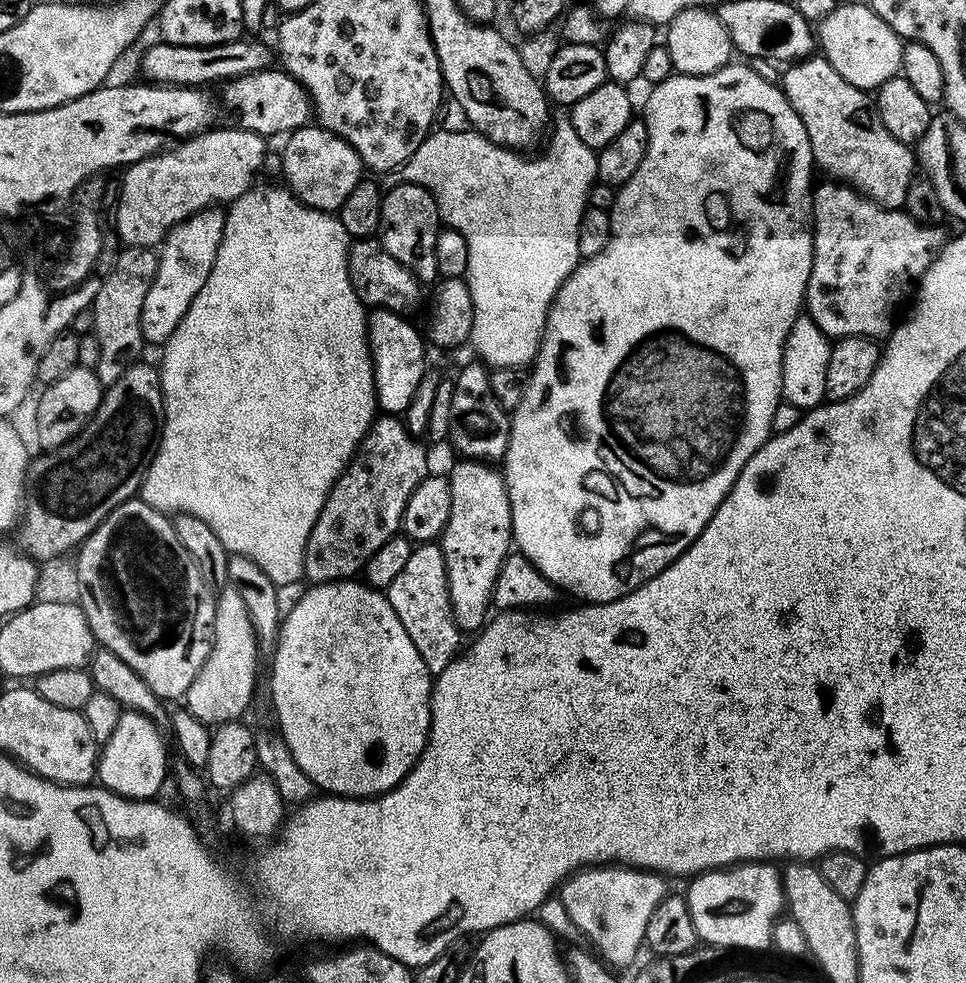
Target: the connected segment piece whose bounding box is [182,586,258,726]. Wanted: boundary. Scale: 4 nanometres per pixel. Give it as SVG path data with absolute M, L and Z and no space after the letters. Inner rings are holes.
M231 586L221 587L216 596L216 613L212 623L212 649L206 662L202 662L202 670L198 670L190 690L182 697L188 712L202 723L215 726L227 724L237 715L236 704L250 707L252 691L256 688L256 652L256 635L246 602L242 602L242 594Z

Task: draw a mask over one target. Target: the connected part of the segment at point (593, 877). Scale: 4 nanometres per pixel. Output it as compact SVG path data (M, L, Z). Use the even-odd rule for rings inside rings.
M606 864L581 868L559 885L558 897L567 914L580 931L581 937L598 953L599 959L609 966L628 964L644 944L646 922L650 914L669 895L669 881L659 872Z

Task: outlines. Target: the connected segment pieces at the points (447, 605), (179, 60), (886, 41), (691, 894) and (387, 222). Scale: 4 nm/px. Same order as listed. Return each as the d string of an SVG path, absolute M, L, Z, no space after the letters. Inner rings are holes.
M422 542L413 547L409 561L405 563L405 567L393 582L390 582L384 593L398 620L405 627L406 634L417 647L427 672L433 676L441 673L457 655L461 633L453 618L452 604L449 602L445 558L439 543Z
M241 38L218 46L174 46L155 42L145 50L140 60L140 72L144 75L141 77L145 81L174 88L200 88L218 80L227 82L239 76L262 72L273 67L274 52L256 39L260 38Z
M837 3L824 20L818 24L818 48L824 59L850 82L850 86L858 86L865 90L875 90L890 78L901 75L902 54L905 41L890 27L867 3Z
M745 862L719 870L701 872L691 877L692 884L686 891L690 922L694 922L697 937L709 946L720 948L768 948L772 942L772 931L786 908L782 872L772 862Z
M392 184L384 192L382 202L382 218L380 226L382 231L378 239L406 270L416 275L421 282L437 279L438 258L436 257L436 243L442 227L440 211L434 198L422 186L417 184Z

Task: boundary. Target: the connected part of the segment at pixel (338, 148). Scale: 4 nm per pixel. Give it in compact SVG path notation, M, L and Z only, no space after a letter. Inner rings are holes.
M307 124L296 128L295 131L287 135L285 142L282 152L282 170L289 191L295 193L300 201L314 209L322 209L324 212L331 213L339 211L354 187L364 178L363 164L352 144L346 143L341 136L321 128L318 124Z

